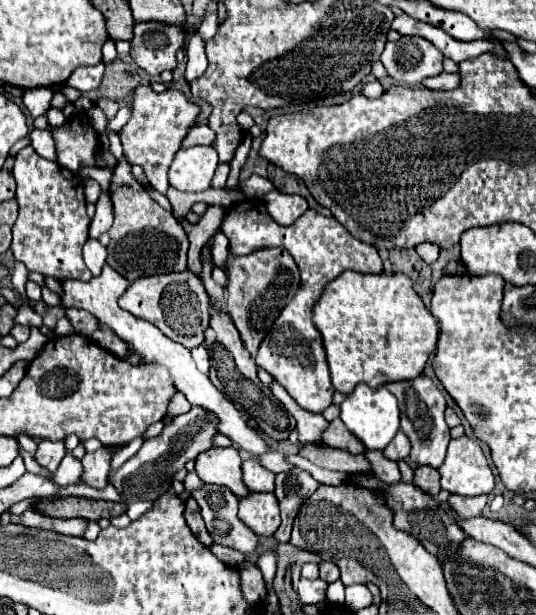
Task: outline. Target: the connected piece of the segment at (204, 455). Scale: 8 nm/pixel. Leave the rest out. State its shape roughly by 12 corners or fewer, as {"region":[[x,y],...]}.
{"region":[[210,447],[196,457],[202,481],[224,485],[238,497],[240,455],[234,447]]}

